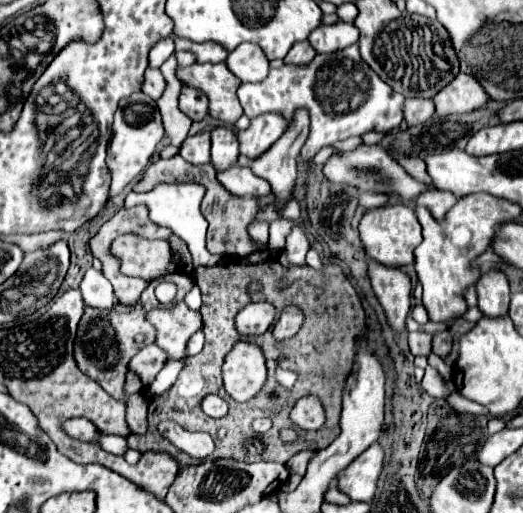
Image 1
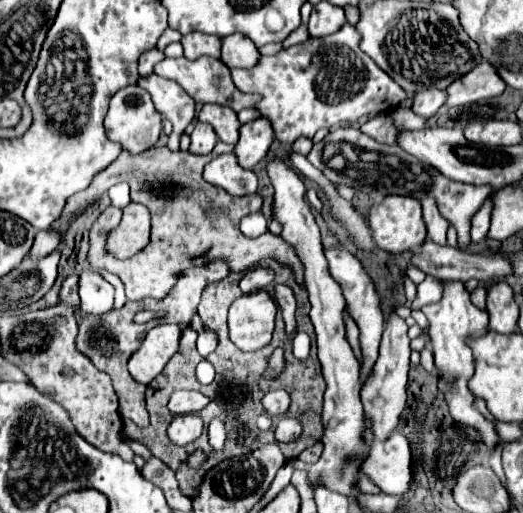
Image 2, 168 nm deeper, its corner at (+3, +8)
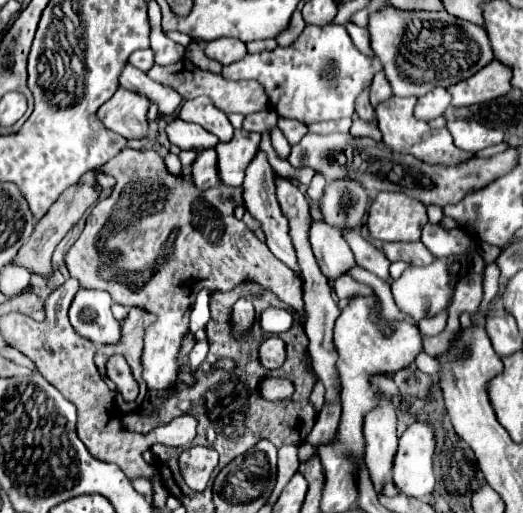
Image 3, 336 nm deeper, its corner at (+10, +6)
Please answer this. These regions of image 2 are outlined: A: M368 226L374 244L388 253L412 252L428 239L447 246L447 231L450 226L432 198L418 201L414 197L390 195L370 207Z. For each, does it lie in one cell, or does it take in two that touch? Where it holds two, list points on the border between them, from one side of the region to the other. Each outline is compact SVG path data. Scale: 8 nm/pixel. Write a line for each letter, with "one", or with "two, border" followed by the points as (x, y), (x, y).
A: two, border (420, 202), (423, 220), (427, 238)

